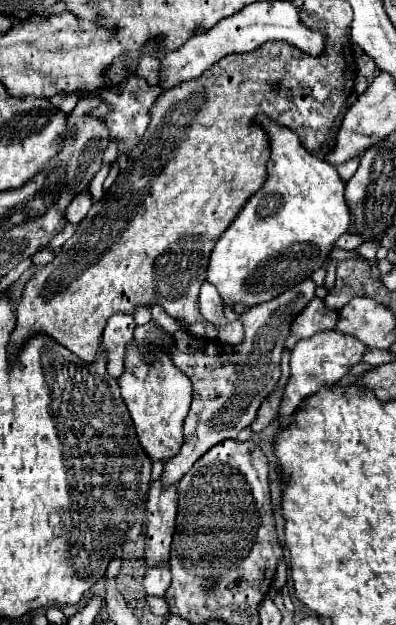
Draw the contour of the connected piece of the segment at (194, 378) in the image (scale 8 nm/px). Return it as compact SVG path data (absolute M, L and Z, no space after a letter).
M304 279L276 299L250 307L242 315L246 329L242 345L226 345L216 339L194 339L188 329L172 319L162 307L152 307L152 319L156 325L170 333L176 341L176 347L170 349L174 365L188 375L194 387L192 407L184 421L184 445L176 457L166 461L162 473L164 485L178 483L196 463L196 459L208 451L208 447L214 447L224 439L236 439L240 429L248 427L256 419L258 407L280 381L280 357L290 335L292 321L316 297L314 289L314 281Z

